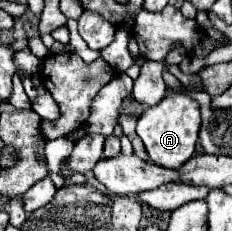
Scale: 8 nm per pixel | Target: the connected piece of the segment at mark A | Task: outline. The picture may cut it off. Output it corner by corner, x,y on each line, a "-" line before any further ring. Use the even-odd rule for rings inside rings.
170,93
156,106
144,110
138,118
138,136
142,138
150,160
164,168
180,168
186,160
192,158
198,142
198,130
201,127
201,114
198,102
183,93

